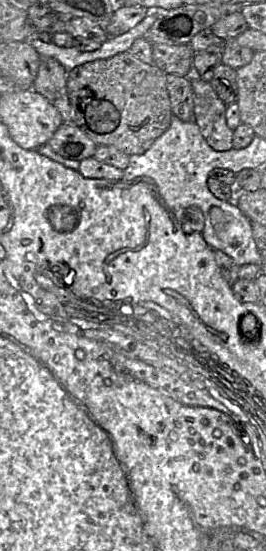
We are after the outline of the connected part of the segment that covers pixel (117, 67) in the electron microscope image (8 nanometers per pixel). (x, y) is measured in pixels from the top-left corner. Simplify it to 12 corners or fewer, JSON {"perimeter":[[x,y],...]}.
{"perimeter":[[129,52],[68,71],[74,125],[142,154],[174,117],[167,74]]}

